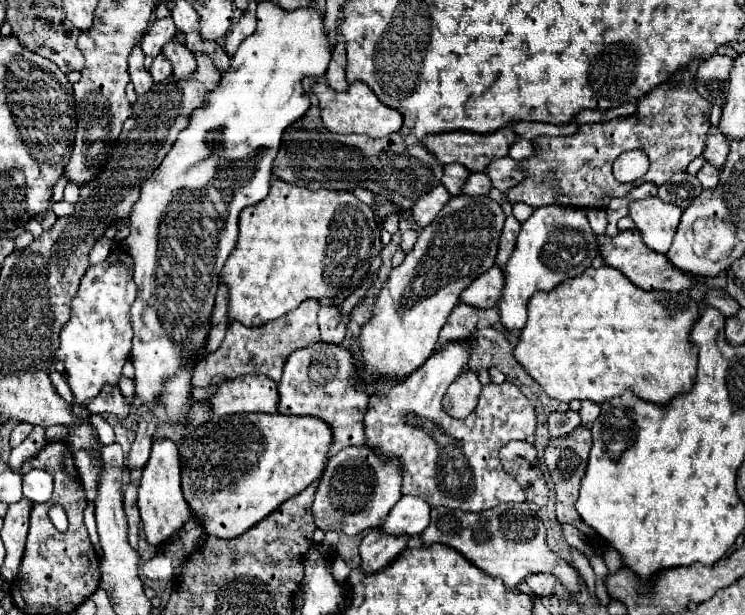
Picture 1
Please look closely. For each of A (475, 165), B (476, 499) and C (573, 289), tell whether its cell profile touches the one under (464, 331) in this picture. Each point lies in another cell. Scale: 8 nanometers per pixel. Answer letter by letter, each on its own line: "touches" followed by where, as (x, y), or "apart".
A: apart
B: touches (455, 340)
C: apart

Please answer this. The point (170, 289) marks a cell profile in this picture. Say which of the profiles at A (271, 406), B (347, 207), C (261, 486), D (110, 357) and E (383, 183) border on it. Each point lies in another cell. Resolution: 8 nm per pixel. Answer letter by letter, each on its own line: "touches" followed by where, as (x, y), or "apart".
A: touches (210, 407)
B: touches (238, 228)
C: touches (201, 426)
D: touches (133, 301)
E: touches (278, 150)

